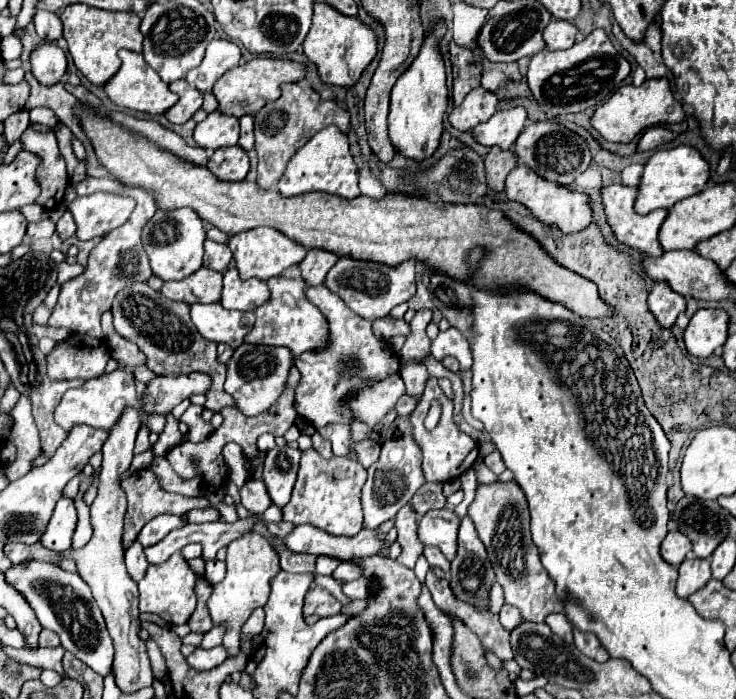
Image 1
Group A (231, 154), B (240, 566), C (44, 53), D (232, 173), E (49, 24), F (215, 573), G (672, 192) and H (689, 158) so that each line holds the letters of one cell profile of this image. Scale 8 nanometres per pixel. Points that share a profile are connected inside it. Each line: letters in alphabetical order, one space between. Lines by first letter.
A D
B
C
E
F
G H

